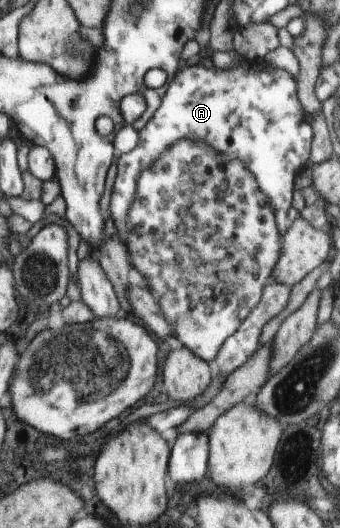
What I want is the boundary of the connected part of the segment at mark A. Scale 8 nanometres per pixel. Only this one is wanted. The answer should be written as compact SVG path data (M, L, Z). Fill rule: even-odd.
M244 57L239 64L228 69L220 69L209 62L188 62L186 67L169 80L161 107L154 112L153 119L144 128L138 128L138 145L132 151L122 154L116 163L117 175L109 213L119 231L119 238L125 243L129 232L129 209L137 195L138 176L150 164L154 164L169 145L182 138L205 141L217 152L240 158L257 177L259 188L269 197L275 209L279 230L284 234L290 227L288 209L292 205L294 179L298 171L308 163L308 157L311 157L312 128L308 121L304 121L304 108L299 97L296 97L296 81L282 68L273 67L264 60L247 60Z

